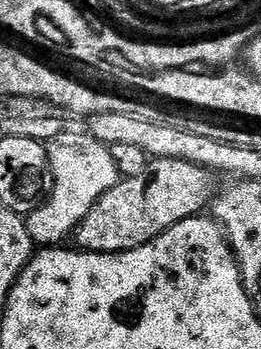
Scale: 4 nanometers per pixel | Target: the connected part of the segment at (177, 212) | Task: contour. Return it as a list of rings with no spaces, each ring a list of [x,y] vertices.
[[[152,159],[148,168],[138,173],[138,177],[121,178],[101,199],[97,199],[90,213],[86,213],[86,217],[76,226],[75,246],[82,251],[97,251],[98,253],[118,253],[138,249],[154,237],[166,233],[166,229],[178,225],[178,221],[197,218],[203,212],[200,210],[204,206],[205,210],[213,198],[212,179],[213,176],[207,168],[194,165],[185,159]]]

